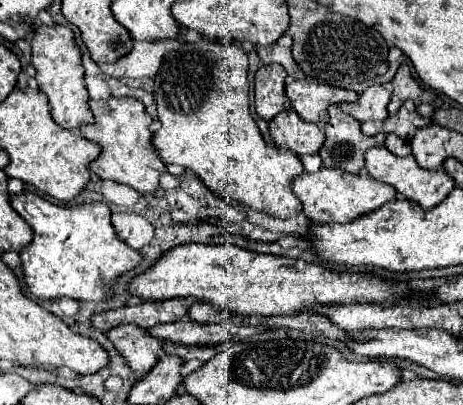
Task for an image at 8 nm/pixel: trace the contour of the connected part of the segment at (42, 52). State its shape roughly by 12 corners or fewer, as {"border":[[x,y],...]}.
{"border":[[36,26],[32,66],[52,118],[94,124],[82,54],[66,26]]}

